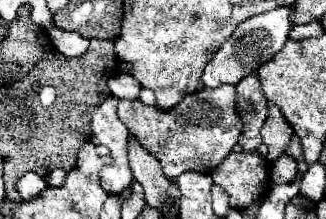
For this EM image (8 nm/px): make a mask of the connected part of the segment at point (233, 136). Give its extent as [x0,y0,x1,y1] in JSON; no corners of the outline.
[118,85,242,179]

